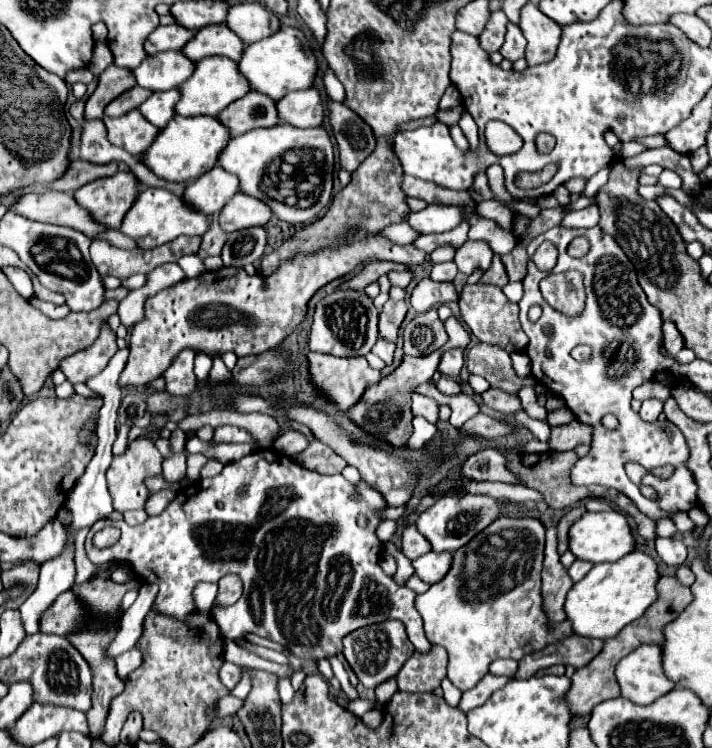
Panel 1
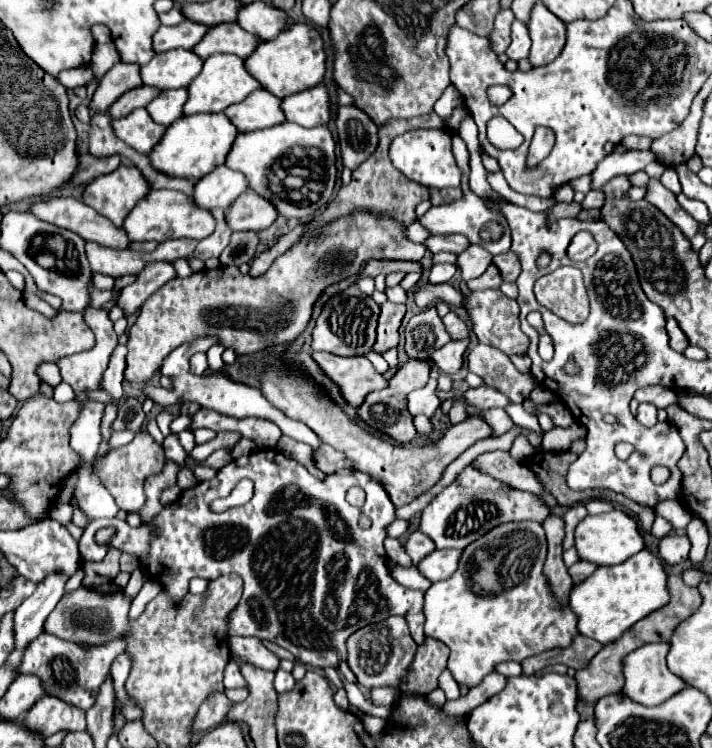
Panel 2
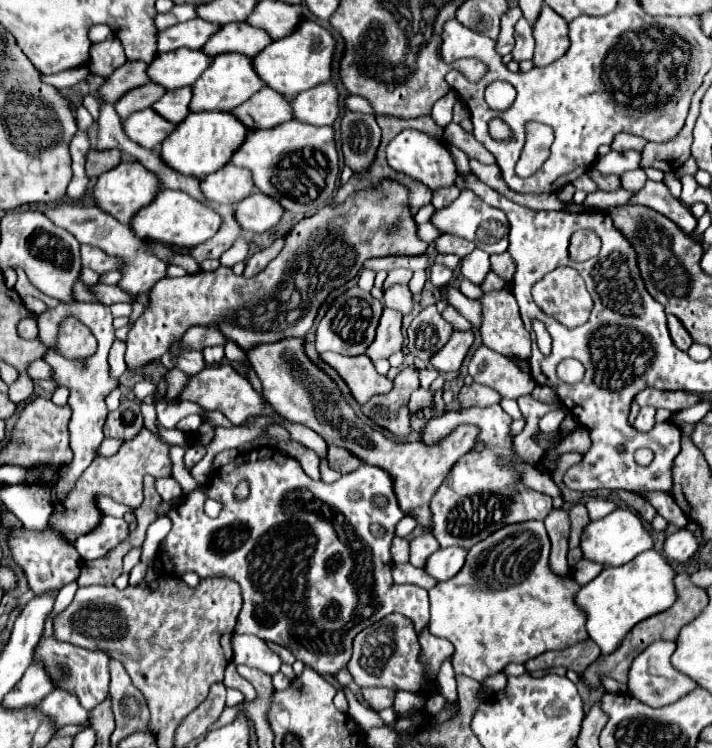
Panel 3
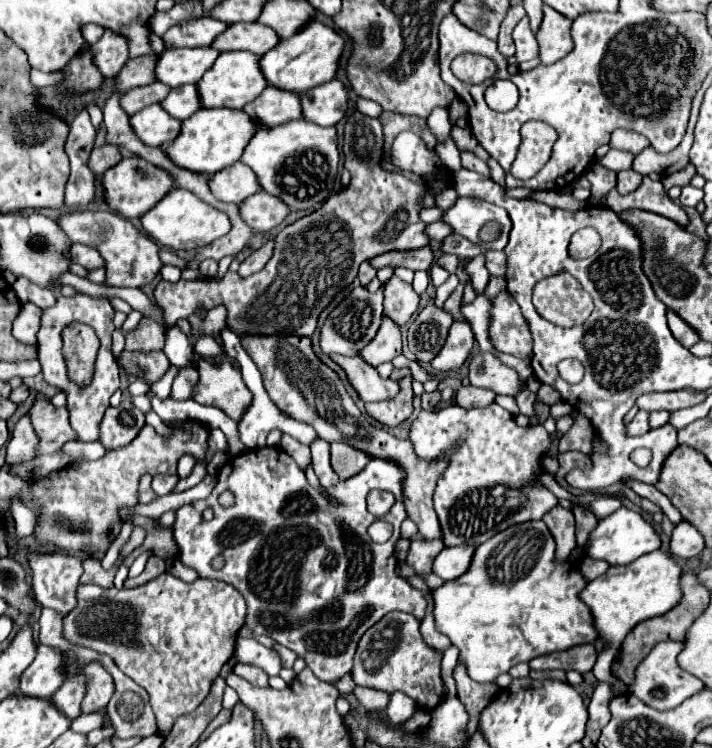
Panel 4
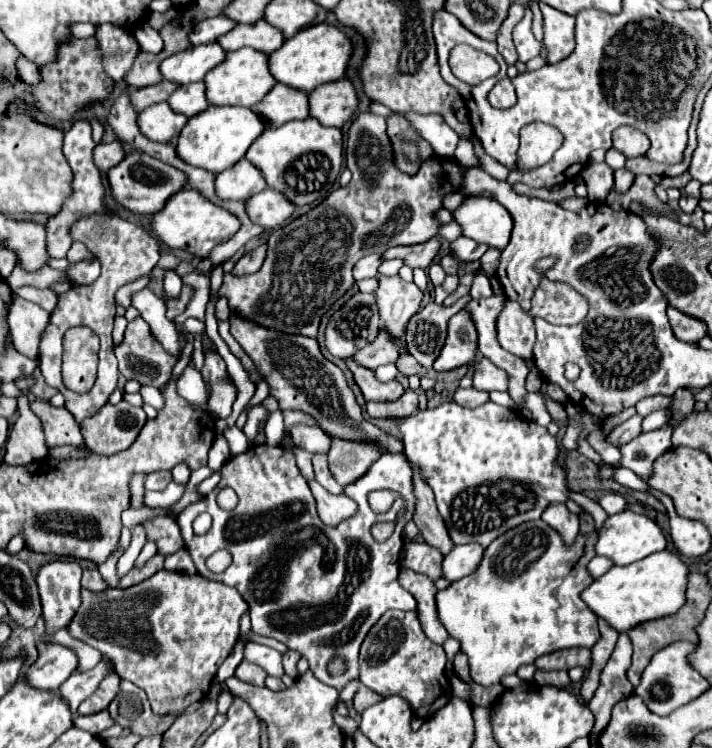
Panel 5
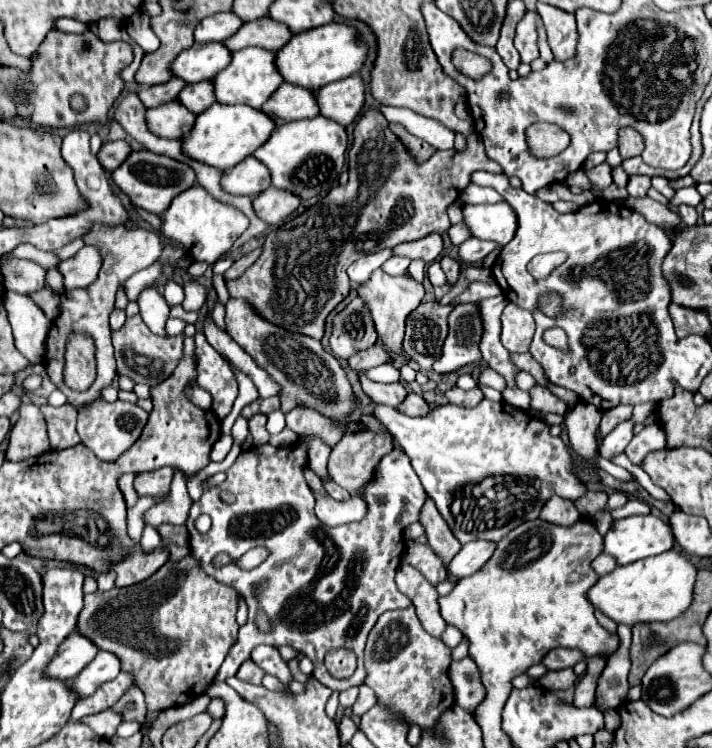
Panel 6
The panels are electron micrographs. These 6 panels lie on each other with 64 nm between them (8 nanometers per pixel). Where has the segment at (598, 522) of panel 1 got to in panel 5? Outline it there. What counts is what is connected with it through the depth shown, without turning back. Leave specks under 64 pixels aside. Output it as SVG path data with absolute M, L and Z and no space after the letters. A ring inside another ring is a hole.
M622 510L614 516L608 516L604 526L598 530L598 540L596 540L596 554L598 556L606 556L610 558L616 566L626 566L626 564L632 564L644 556L650 556L658 550L664 550L666 548L666 538L660 530L660 526L650 520L648 516L644 514L636 514L632 510Z

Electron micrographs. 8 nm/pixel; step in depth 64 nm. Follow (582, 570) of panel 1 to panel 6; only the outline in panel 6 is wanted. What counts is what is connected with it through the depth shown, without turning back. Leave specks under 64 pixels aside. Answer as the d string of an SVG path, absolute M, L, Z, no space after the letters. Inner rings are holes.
M600 554L600 556L592 562L592 568L594 568L594 572L596 572L598 576L604 576L604 574L608 574L608 572L612 572L612 570L616 568L616 560L612 560L612 556Z

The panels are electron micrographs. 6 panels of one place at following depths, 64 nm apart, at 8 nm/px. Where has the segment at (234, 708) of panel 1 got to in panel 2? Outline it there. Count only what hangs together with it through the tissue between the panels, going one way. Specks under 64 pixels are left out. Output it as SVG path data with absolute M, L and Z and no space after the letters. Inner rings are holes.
M212 694L202 706L200 712L196 716L196 726L194 732L202 732L208 728L218 726L220 722L224 722L224 718L228 716L230 708L234 706L232 700L226 698L226 694Z

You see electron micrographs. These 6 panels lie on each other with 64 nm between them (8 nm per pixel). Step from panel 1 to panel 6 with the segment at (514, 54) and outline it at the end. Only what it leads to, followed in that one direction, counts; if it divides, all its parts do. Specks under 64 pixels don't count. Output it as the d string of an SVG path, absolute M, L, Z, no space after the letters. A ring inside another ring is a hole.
M526 12L520 20L514 36L514 46L520 52L522 62L530 64L538 58L538 44L536 44L536 12Z

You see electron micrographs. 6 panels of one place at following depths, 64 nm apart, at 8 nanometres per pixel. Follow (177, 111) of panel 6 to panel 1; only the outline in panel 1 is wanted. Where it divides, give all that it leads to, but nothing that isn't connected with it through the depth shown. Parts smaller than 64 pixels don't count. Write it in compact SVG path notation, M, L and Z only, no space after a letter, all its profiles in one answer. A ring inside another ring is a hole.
M132 110L120 118L104 116L102 122L106 126L110 144L124 148L132 156L142 154L152 144L158 132L158 128L148 124L148 120L144 120L144 116L140 116L138 110Z

